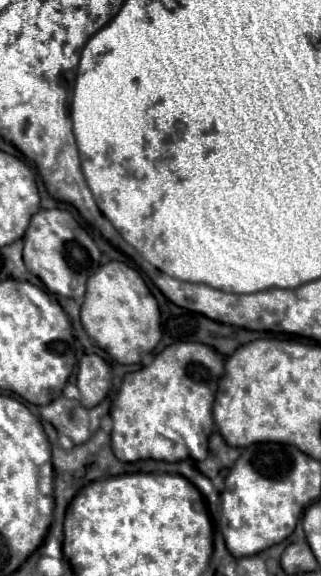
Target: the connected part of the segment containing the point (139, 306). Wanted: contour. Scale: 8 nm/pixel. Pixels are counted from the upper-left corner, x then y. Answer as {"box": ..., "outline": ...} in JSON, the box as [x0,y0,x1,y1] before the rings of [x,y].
{"box":[80,262,162,364],"outline":[[[124,262],[104,264],[88,280],[88,290],[80,310],[86,334],[120,364],[138,364],[144,354],[152,352],[162,338],[158,302],[148,290],[142,276]]]}

